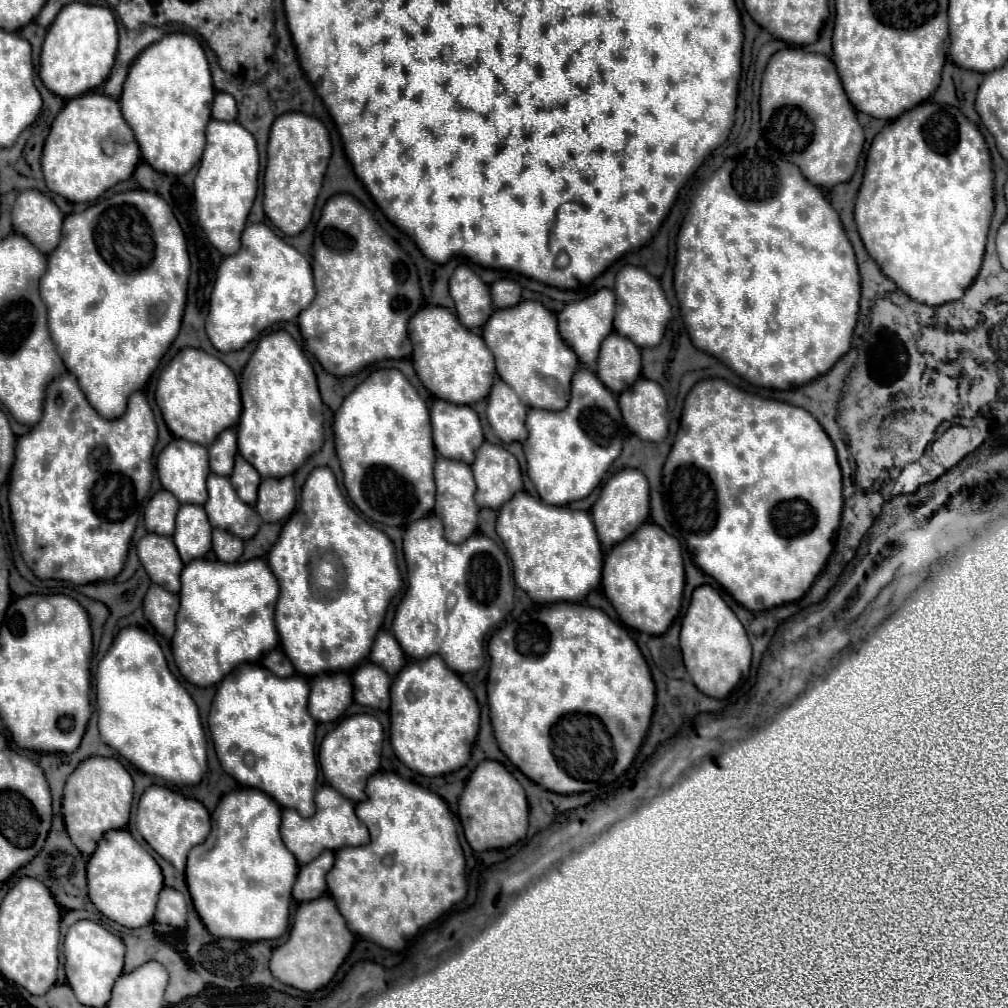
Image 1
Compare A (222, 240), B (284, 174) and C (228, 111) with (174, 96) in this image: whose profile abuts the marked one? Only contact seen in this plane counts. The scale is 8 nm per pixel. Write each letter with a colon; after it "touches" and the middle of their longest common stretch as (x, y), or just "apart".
A: touches (205, 143)
B: apart
C: touches (212, 104)

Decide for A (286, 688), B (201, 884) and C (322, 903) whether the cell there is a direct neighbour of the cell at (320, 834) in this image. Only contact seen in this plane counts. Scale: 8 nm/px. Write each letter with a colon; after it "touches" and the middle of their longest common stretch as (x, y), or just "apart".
A: touches (299, 813)
B: touches (281, 835)
C: apart

